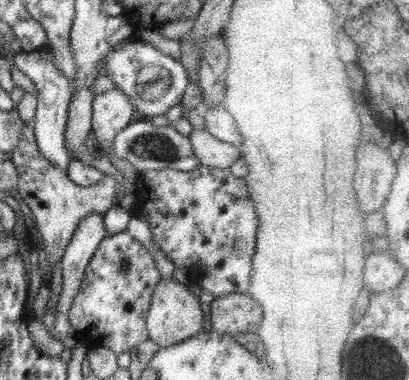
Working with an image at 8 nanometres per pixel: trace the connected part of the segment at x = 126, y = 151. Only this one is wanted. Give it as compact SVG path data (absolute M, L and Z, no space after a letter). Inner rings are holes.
M151 120L136 121L119 131L112 142L116 155L130 162L139 172L161 170L162 168L177 169L181 172L191 172L200 165L190 138L177 132L173 127L155 126Z

